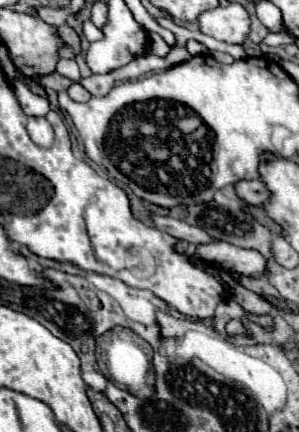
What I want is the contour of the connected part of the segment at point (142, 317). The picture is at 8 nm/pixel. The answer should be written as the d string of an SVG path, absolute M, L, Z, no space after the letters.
M119 284L119 292L109 292L123 308L125 316L133 322L153 324L157 320L157 312L165 308L165 302L153 296L149 290L129 288L127 284Z

